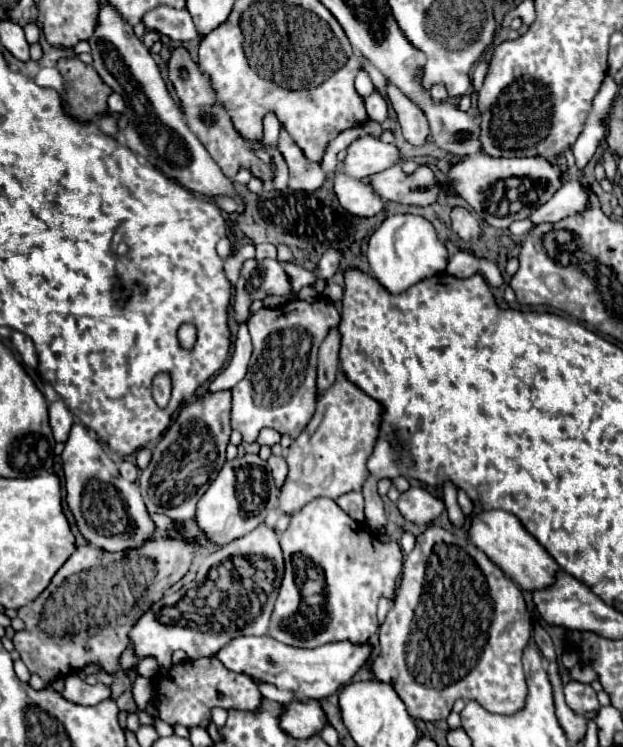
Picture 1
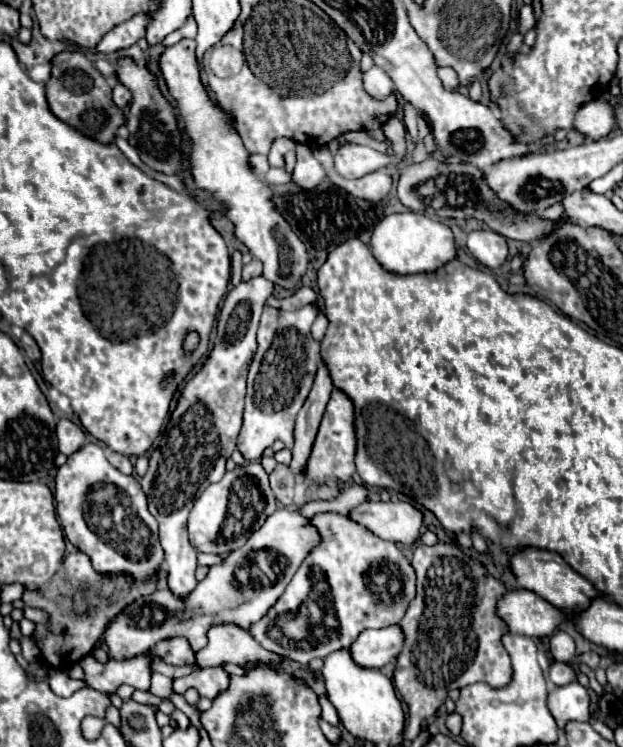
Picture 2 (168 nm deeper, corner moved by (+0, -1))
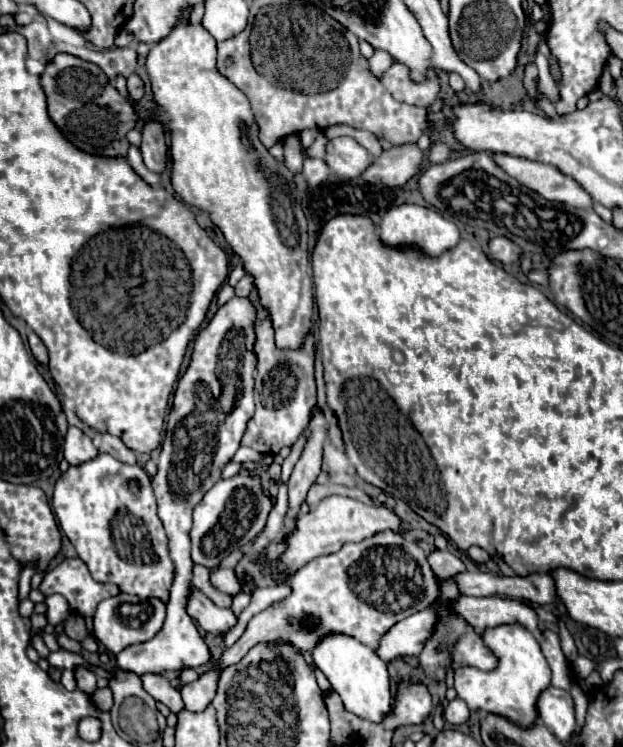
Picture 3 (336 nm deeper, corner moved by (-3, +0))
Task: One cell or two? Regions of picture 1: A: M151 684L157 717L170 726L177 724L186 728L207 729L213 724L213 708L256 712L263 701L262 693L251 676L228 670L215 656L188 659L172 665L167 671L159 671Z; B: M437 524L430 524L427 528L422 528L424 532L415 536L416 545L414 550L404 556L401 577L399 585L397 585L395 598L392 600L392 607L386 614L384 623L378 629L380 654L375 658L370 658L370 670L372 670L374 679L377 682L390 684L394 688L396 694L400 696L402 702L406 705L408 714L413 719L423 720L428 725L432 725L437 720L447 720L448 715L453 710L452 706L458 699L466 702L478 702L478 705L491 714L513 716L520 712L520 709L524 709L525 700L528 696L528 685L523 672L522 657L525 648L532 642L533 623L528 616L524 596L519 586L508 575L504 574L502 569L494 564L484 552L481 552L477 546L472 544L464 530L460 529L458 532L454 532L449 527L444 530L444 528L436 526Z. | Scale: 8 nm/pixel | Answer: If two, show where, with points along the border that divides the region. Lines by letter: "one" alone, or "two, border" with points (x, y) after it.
A: one
B: one

